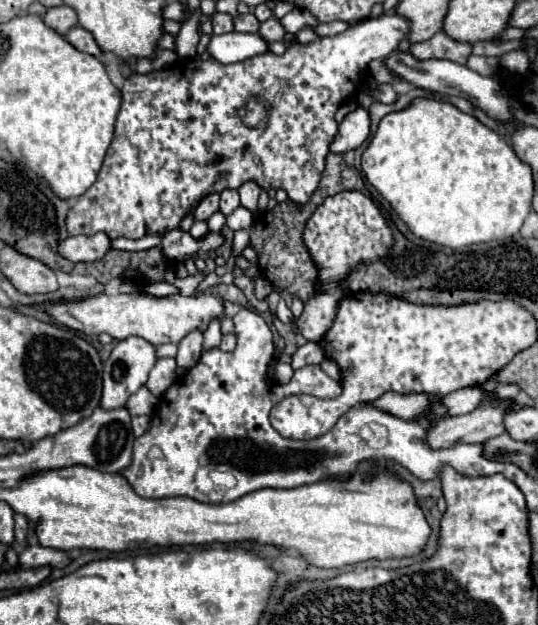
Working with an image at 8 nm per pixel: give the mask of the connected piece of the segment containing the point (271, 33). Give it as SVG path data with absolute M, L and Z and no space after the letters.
M271 16L269 20L265 20L263 24L261 24L261 28L259 28L259 34L267 40L267 42L275 42L275 40L283 40L286 31L283 27L283 24L275 18L275 16Z

